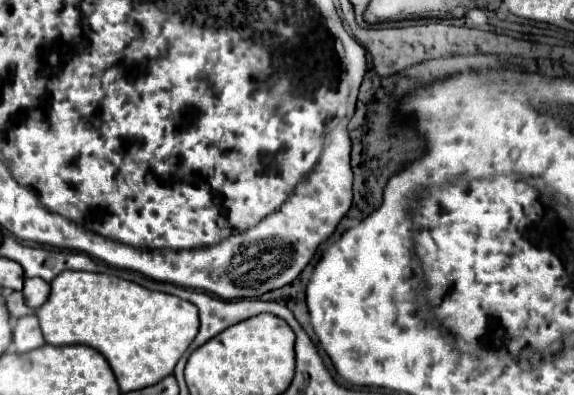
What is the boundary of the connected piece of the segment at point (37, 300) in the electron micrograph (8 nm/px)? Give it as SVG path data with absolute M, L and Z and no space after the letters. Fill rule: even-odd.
M26 278L22 294L24 294L26 306L36 310L36 308L40 308L46 302L46 298L50 294L50 284L44 282L42 278Z

